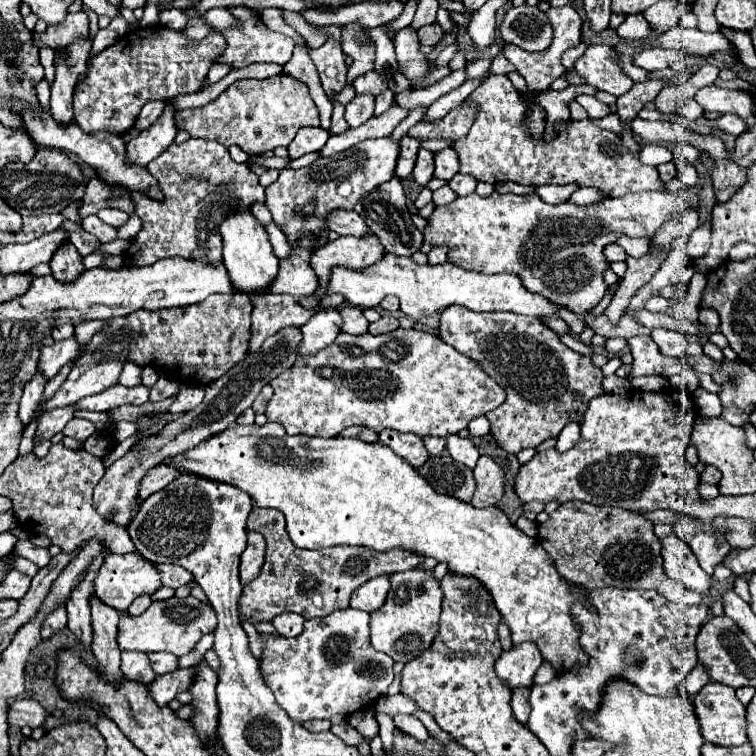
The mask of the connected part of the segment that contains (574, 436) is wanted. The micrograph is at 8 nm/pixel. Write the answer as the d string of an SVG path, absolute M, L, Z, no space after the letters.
M569 422L569 424L563 428L563 432L557 436L555 450L559 450L559 452L567 452L567 450L571 450L571 446L575 446L575 442L579 442L579 432L581 432L579 424Z

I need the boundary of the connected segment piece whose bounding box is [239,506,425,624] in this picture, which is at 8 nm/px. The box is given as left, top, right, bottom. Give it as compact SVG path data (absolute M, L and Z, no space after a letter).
M257 506L251 510L247 518L247 530L263 534L267 542L267 552L259 578L247 584L239 598L241 622L271 622L277 614L283 612L301 614L305 620L323 618L333 610L349 608L351 592L367 580L383 574L411 570L425 560L419 558L419 554L407 554L407 550L389 550L379 554L363 546L331 546L325 550L301 550L293 546L293 542L287 538L283 514L279 510L259 510Z

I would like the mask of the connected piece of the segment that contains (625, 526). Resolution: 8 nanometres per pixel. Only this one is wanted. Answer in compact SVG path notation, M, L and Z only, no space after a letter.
M567 502L551 512L547 522L539 524L537 540L555 562L561 578L567 582L583 584L587 588L615 586L657 590L669 600L691 598L683 584L665 574L661 542L653 532L653 524L631 510L595 506L587 502Z

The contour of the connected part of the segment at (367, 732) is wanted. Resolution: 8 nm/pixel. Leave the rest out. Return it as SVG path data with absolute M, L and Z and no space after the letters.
M367 708L367 710L359 710L359 714L351 714L349 718L349 724L359 732L363 734L365 738L373 738L377 734L377 720L375 720L375 712L373 708Z

